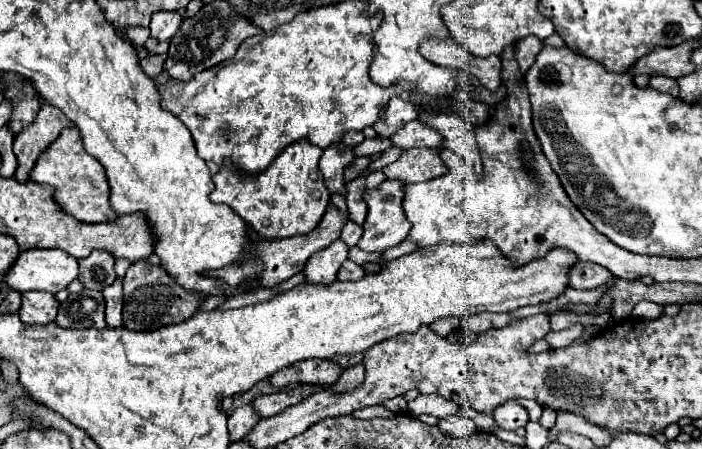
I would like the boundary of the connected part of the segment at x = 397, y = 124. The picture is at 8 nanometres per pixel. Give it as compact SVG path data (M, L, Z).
M392 97L384 111L384 117L380 119L380 123L376 123L374 129L378 135L392 137L396 133L396 129L404 127L406 123L410 123L414 119L416 119L416 107L408 99Z

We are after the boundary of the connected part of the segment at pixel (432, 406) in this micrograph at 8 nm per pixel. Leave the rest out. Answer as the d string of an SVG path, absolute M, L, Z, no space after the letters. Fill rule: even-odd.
M418 395L414 401L408 401L408 413L414 417L428 413L428 415L442 419L452 413L458 413L458 405L446 401L444 397L438 397L438 395Z

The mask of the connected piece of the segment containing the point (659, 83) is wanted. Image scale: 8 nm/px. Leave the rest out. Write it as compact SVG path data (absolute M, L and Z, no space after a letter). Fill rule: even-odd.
M656 75L650 79L650 87L660 91L660 93L670 93L672 97L678 97L680 89L678 89L678 83L674 79L668 79L668 77L662 77L662 75Z

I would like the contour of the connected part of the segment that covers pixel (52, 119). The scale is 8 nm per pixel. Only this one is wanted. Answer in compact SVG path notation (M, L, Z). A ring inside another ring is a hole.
M44 101L40 105L36 119L16 135L14 141L14 153L18 157L18 169L14 175L16 179L20 181L30 179L28 171L32 169L36 155L40 155L40 151L44 151L44 147L48 147L48 143L52 143L52 139L56 139L56 135L60 135L64 127L74 127L74 123L66 119L62 111Z

